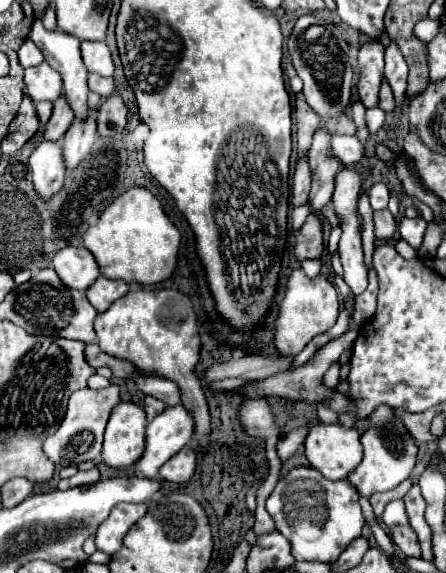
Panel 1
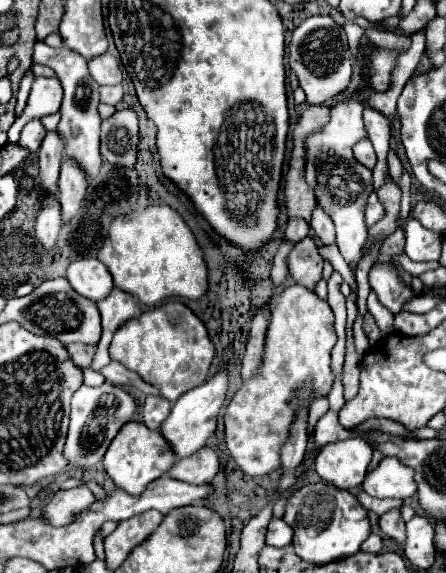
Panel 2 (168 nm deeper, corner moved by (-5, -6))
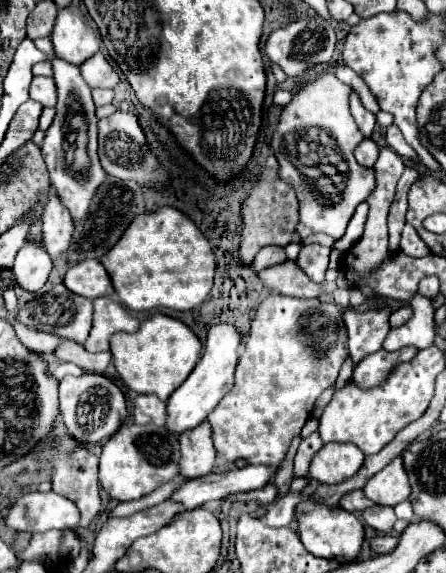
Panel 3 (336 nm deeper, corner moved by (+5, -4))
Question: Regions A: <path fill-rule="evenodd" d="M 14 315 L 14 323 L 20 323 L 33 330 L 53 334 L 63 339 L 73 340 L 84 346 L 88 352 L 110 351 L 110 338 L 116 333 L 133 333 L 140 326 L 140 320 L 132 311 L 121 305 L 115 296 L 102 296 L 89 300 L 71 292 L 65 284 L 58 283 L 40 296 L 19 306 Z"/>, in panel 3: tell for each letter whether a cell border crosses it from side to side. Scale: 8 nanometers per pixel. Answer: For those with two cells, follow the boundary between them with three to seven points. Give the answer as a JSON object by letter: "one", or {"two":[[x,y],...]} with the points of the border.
{"A":{"two":[[92,300],[91,328],[82,344]]}}

